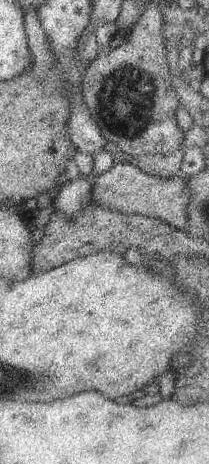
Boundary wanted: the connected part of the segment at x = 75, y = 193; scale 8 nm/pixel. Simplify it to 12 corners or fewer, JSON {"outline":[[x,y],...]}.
{"outline":[[91,175],[64,181],[53,206],[66,218],[92,201]]}

